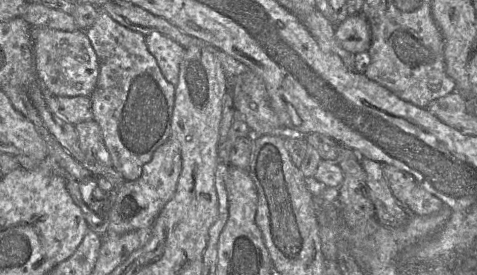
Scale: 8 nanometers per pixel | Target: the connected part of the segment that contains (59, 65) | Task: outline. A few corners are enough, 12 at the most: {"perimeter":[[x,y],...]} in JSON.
{"perimeter":[[31,27],[48,93],[92,94],[99,62],[85,31]]}

